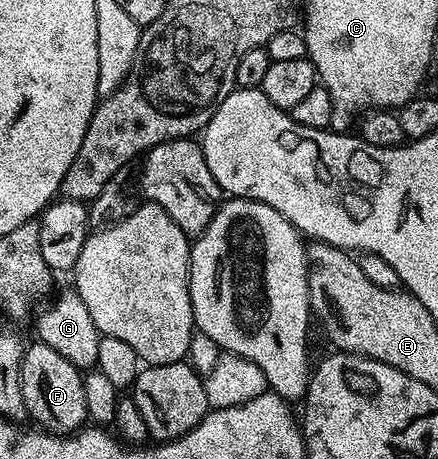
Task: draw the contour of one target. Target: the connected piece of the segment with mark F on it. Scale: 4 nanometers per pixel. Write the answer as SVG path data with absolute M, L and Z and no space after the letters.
M33 341L26 346L22 359L22 391L26 413L38 428L55 435L72 435L86 426L89 414L83 398L83 375L67 357L55 353L51 345Z

